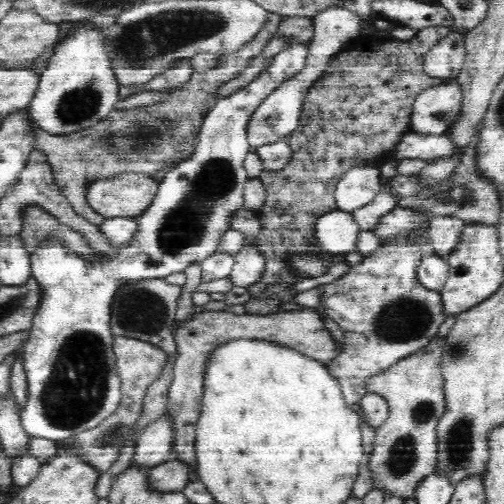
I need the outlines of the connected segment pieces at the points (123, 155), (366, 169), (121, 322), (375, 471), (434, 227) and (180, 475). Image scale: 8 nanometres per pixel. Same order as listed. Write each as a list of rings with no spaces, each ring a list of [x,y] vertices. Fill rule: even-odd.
[[[271,13],[267,18],[267,24],[260,29],[260,32],[256,34],[255,38],[252,38],[252,41],[246,42],[246,45],[242,46],[240,50],[223,53],[214,68],[202,72],[196,72],[194,70],[188,82],[172,89],[171,93],[159,103],[150,103],[149,105],[127,109],[114,109],[104,120],[100,120],[98,124],[69,135],[53,135],[39,128],[36,129],[34,149],[43,151],[47,155],[47,164],[51,166],[54,184],[61,191],[62,196],[66,197],[66,200],[72,205],[74,211],[78,215],[82,215],[82,218],[88,219],[90,223],[99,226],[105,217],[92,210],[92,207],[88,206],[88,201],[86,200],[86,190],[88,190],[88,186],[92,182],[114,178],[116,174],[124,174],[124,172],[146,174],[152,177],[156,172],[160,172],[164,168],[171,170],[175,165],[182,162],[182,160],[190,158],[192,152],[196,150],[204,116],[216,104],[217,100],[214,94],[218,92],[218,88],[224,82],[236,78],[250,64],[251,58],[254,58],[254,56],[264,50],[266,44],[270,42],[270,38],[272,38],[273,32],[278,30],[280,20],[281,15]]]
[[[384,160],[374,165],[356,165],[348,170],[335,188],[337,206],[351,213],[361,206],[370,204],[380,192],[380,168]]]
[[[150,278],[124,284],[122,288],[118,288],[113,298],[111,331],[114,335],[148,342],[174,356],[176,343],[173,328],[179,309],[179,296],[184,291],[185,287],[169,284],[165,278]]]
[[[432,339],[425,348],[402,357],[386,372],[376,374],[367,384],[368,394],[379,394],[388,403],[389,415],[384,424],[375,428],[372,452],[368,456],[368,469],[372,473],[372,489],[392,493],[400,498],[414,498],[422,480],[435,471],[438,445],[437,422],[446,410],[444,378],[440,358],[445,339]]]
[[[432,217],[427,232],[429,250],[446,258],[459,244],[465,223],[456,217]]]
[[[176,458],[160,463],[147,472],[150,489],[160,492],[181,493],[189,483],[190,468]]]

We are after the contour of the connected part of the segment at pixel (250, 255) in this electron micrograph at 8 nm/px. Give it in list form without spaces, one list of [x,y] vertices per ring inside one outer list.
[[[256,244],[246,246],[235,256],[235,266],[230,274],[234,287],[248,288],[257,284],[264,275],[266,258]]]

